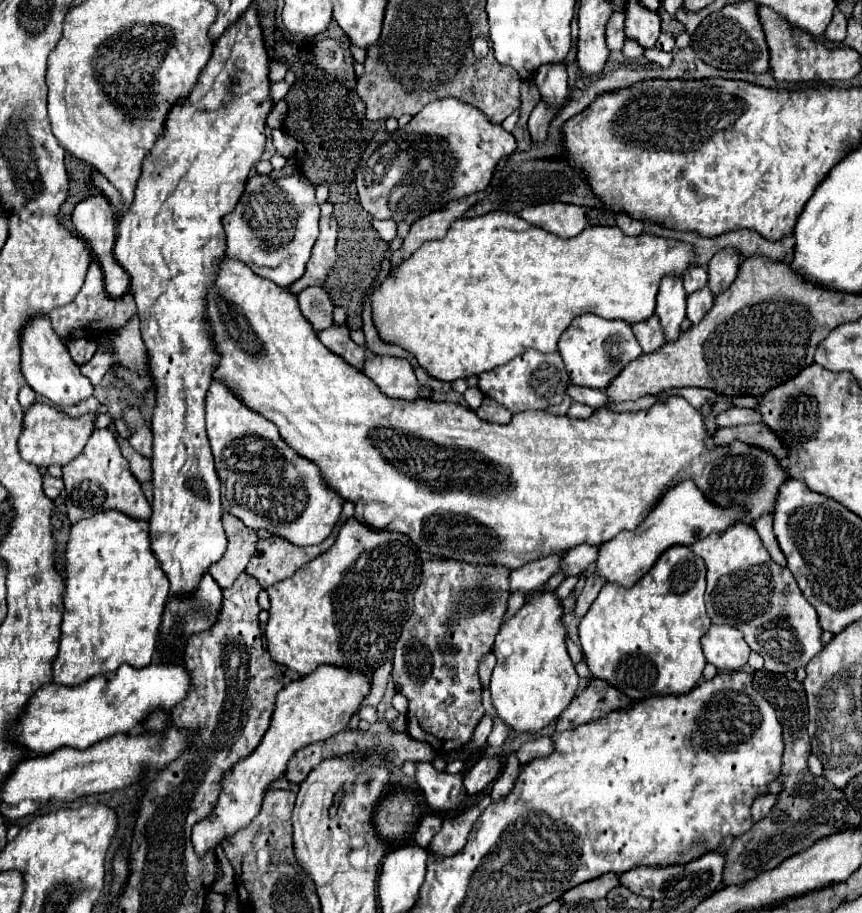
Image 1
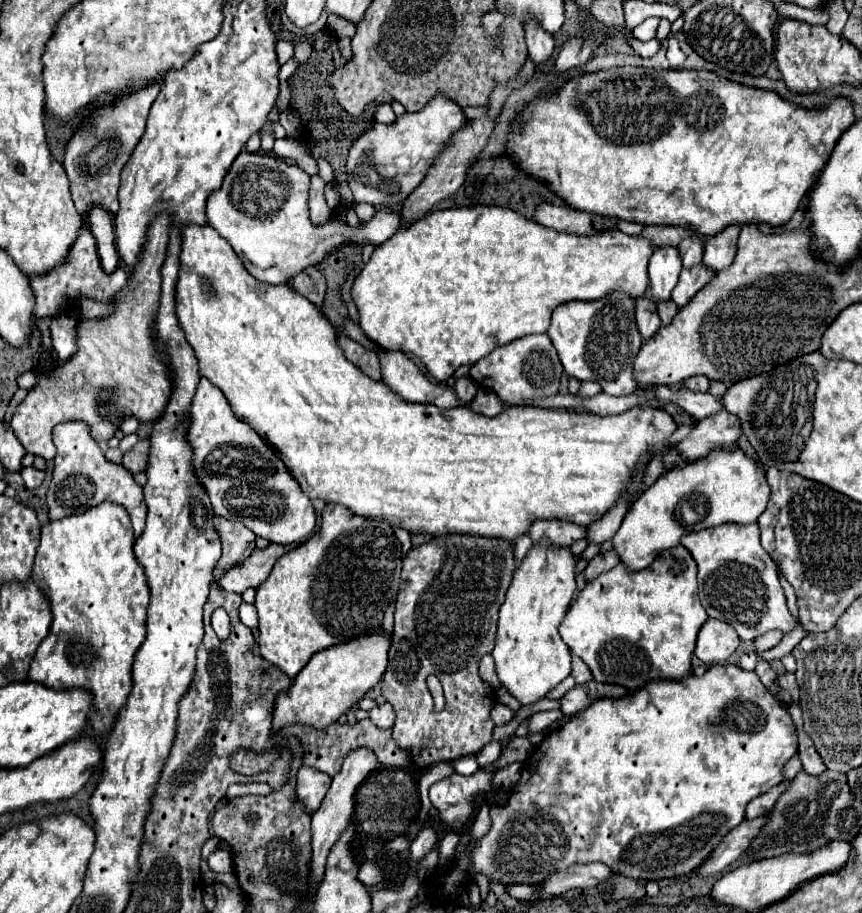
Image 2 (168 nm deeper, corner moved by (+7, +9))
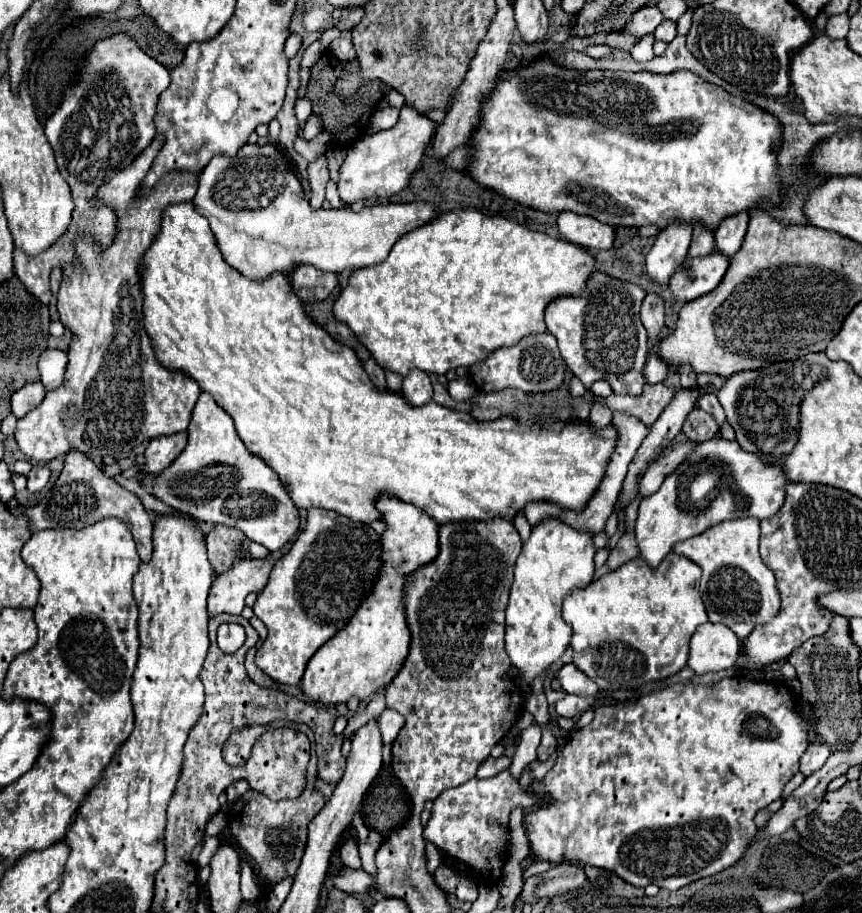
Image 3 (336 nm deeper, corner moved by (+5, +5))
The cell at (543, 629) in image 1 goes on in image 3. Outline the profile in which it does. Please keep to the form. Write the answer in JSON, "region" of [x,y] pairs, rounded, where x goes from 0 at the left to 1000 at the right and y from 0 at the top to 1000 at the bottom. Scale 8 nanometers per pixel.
{"region":[[[631,568],[624,577],[617,577],[617,586],[608,593],[606,604],[596,621],[596,639],[592,645],[592,660],[587,667],[587,713],[594,722],[594,728],[608,739],[610,746],[617,746],[622,739],[633,735],[640,724],[654,717],[661,706],[661,685],[652,678],[652,656],[668,643],[680,643],[689,632],[689,608],[691,599],[687,584],[661,577],[659,573],[645,568]]]}

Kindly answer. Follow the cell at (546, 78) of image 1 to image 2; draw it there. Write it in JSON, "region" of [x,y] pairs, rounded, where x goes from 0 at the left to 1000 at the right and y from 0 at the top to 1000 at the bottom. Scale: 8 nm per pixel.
{"region":[[[622,23],[608,25],[610,32],[610,49],[613,49],[613,62],[619,71],[631,71],[643,58],[643,41],[633,36]]]}

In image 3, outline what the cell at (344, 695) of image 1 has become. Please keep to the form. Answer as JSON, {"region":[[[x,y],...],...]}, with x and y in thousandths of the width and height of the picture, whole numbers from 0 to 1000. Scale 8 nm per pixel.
{"region":[[[452,540],[439,542],[436,558],[448,573],[448,579],[441,586],[443,630],[439,630],[434,647],[429,647],[429,652],[415,663],[406,682],[364,715],[350,742],[353,761],[374,772],[401,770],[406,763],[418,768],[429,766],[436,757],[455,748],[476,711],[476,689],[466,660],[471,634],[485,625],[485,621],[501,617],[508,608],[508,575],[490,558],[469,551]]]}

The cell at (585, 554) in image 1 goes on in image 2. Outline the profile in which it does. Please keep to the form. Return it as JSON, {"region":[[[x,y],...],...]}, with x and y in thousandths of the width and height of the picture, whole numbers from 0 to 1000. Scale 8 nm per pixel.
{"region":[[[722,547],[710,560],[705,560],[705,564],[701,564],[701,568],[694,568],[691,573],[687,573],[687,577],[682,577],[680,593],[698,597],[701,593],[710,590],[722,573],[726,560],[729,560],[729,551],[724,551],[724,547]]]}

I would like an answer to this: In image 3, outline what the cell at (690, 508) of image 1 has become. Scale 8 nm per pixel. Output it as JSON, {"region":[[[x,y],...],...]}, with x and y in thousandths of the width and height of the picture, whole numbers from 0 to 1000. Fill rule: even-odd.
{"region":[[[824,481],[805,490],[805,494],[784,512],[768,533],[742,549],[738,568],[738,593],[742,608],[752,619],[761,621],[770,608],[780,604],[784,593],[817,584],[821,577],[842,568],[858,566],[898,566],[912,542],[912,520],[903,509],[889,509],[879,498],[870,498],[854,483]],[[826,516],[826,518],[824,518]],[[800,527],[814,527],[814,547],[800,544]]]}

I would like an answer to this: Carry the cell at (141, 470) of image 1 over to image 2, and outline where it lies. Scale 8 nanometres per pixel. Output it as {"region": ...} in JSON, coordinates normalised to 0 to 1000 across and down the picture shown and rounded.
{"region":[[[162,483],[158,485],[151,494],[144,496],[142,509],[151,516],[151,518],[162,518],[169,514],[169,505],[172,505],[172,483]]]}

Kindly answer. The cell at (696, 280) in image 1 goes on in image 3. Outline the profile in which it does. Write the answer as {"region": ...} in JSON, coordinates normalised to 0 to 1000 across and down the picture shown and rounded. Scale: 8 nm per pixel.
{"region":[[[807,244],[805,246],[805,260],[800,266],[800,281],[810,281],[810,279],[821,279],[824,275],[828,275],[831,266],[828,266],[828,253],[824,253],[817,244]]]}

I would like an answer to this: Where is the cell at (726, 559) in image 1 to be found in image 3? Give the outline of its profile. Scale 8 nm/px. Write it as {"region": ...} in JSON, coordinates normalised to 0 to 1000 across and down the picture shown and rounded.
{"region":[[[863,566],[828,575],[819,579],[814,586],[787,593],[780,599],[782,606],[789,606],[812,619],[812,650],[819,663],[821,678],[826,682],[838,682],[847,687],[856,700],[865,700],[877,682],[896,678],[905,667],[900,634],[898,628],[882,612],[879,588],[882,571],[875,566]]]}

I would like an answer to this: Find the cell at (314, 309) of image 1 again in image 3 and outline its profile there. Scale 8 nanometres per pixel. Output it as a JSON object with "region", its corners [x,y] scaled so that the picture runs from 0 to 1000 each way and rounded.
{"region":[[[360,290],[346,292],[339,301],[339,308],[341,308],[341,321],[350,332],[378,327],[392,312],[390,299],[378,299]]]}

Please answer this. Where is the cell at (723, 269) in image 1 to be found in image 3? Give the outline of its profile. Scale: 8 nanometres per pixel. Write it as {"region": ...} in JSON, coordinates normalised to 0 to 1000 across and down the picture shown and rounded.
{"region":[[[868,231],[838,240],[838,244],[831,251],[831,273],[835,277],[840,277],[842,281],[849,281],[861,271],[861,264],[868,251],[868,240],[870,240]]]}

